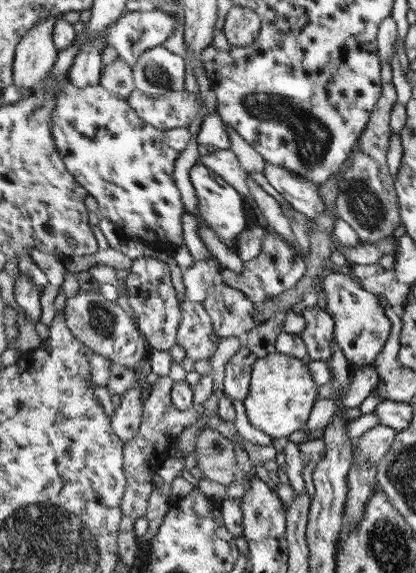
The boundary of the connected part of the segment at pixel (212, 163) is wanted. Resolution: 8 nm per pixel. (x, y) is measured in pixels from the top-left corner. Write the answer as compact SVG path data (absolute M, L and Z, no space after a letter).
M230 148L216 149L213 153L200 156L198 160L220 175L226 183L234 187L243 199L244 207L249 212L249 215L257 219L258 225L261 225L262 228L269 225L269 221L250 193L250 188L247 184L247 177L250 175L248 175L247 171L244 171L236 154Z

